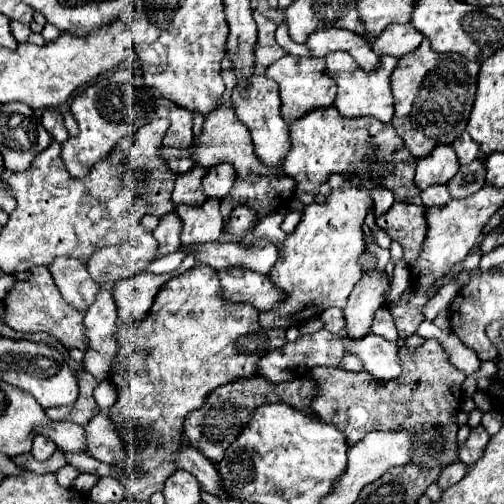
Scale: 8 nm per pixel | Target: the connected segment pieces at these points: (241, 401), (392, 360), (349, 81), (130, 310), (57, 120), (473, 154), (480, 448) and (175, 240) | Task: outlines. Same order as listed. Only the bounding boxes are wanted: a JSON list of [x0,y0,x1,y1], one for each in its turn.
[[184,376,318,462],[344,334,402,380],[326,52,398,122],[112,254,196,324],[42,108,70,144],[452,132,480,166],[458,424,490,466],[152,214,182,256]]

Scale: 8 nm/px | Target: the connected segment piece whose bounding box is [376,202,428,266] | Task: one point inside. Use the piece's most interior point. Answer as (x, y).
(405, 222)

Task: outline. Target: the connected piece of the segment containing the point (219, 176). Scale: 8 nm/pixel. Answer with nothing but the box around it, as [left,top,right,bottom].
[202,164,236,200]

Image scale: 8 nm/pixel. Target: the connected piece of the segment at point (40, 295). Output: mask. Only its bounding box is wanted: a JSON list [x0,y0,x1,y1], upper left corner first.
[4,266,86,350]

